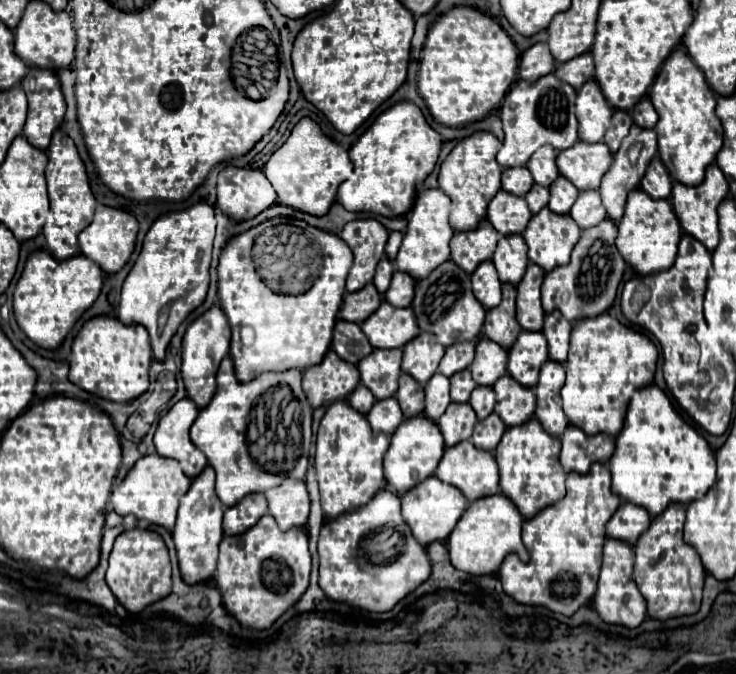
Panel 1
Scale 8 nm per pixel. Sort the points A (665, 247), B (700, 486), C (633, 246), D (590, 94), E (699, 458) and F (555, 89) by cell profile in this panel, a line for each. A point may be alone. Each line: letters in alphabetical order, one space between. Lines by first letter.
A C
B E
D
F

